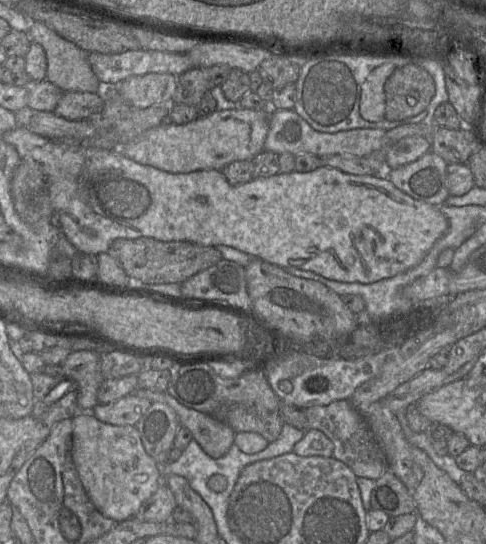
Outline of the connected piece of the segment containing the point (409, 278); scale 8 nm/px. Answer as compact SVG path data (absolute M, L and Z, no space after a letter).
M437 243L435 247L431 250L431 252L428 254L428 256L425 256L425 258L417 266L400 274L397 274L396 276L393 276L391 278L383 279L371 284L362 284L357 282L346 283L346 282L338 282L335 280L329 280L314 272L300 270L295 267L288 267L283 269L293 276L318 281L324 284L325 286L327 286L329 289L331 289L341 297L347 295L361 296L365 301L365 310L359 314L355 314L357 316L358 321L362 320L363 317L366 317L371 320L379 320L384 316L391 314L394 311L404 311L412 304L411 300L403 296L402 289L406 285L415 281L416 279L427 276L437 266L437 260L439 256L440 256L440 252L438 252L438 243Z

